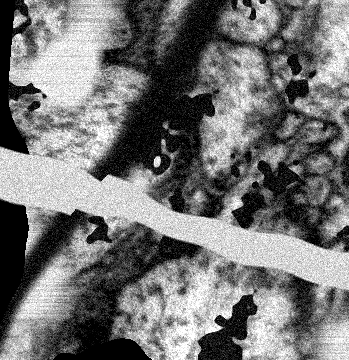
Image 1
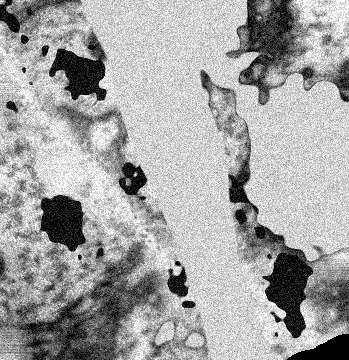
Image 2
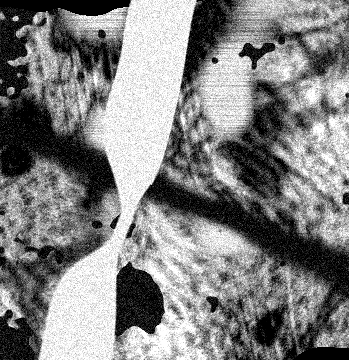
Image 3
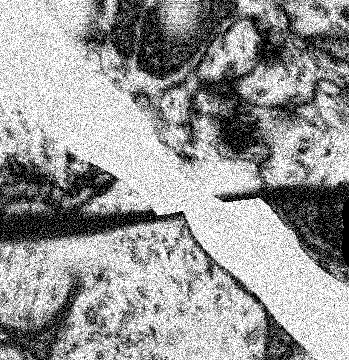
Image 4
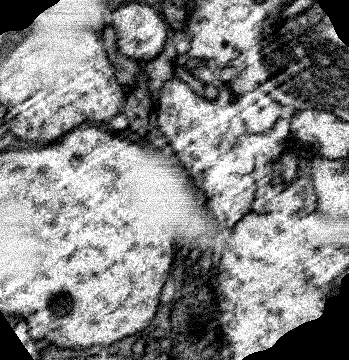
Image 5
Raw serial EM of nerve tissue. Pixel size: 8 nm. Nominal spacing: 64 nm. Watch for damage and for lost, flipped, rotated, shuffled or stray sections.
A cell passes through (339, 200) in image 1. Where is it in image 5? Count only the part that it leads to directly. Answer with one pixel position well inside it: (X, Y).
(335, 140)

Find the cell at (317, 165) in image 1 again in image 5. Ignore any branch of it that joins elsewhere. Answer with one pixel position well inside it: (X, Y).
(258, 112)

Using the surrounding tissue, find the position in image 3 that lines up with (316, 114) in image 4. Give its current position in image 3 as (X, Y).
(335, 135)

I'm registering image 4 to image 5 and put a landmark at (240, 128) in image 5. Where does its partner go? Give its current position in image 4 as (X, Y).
(180, 136)

